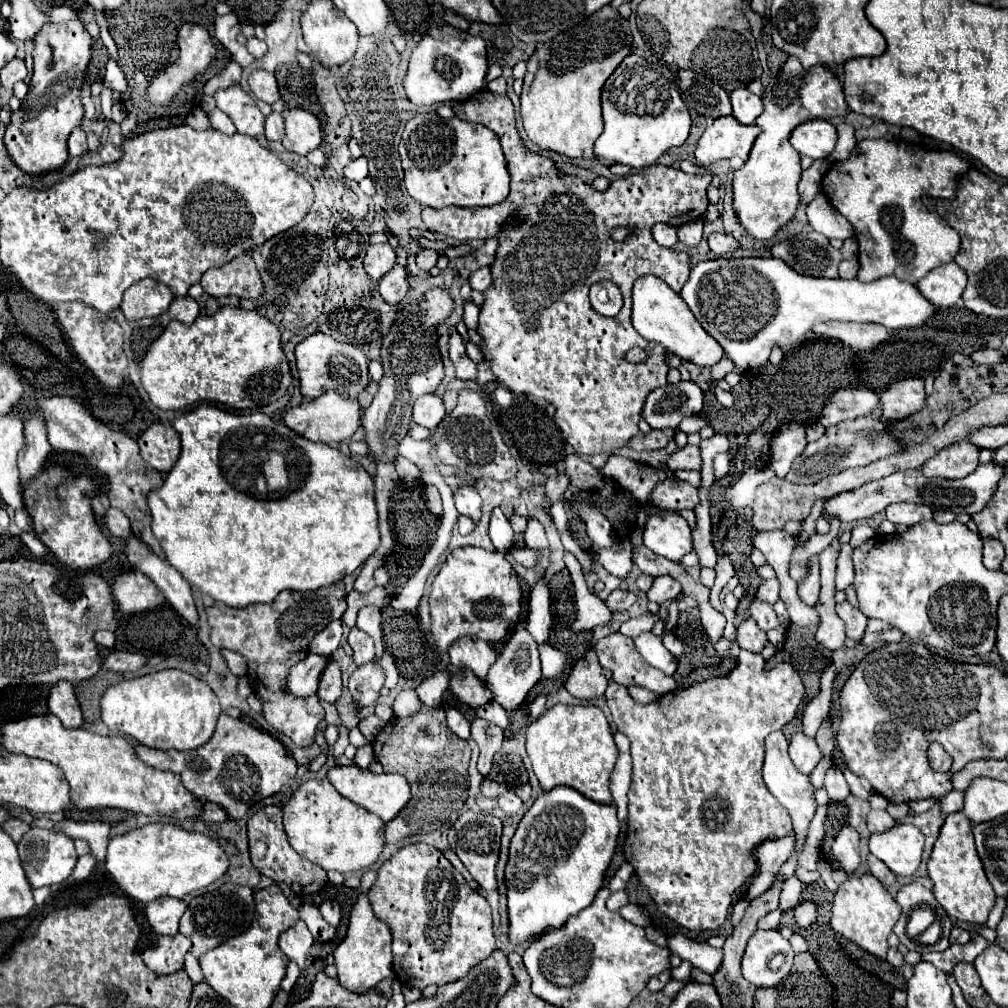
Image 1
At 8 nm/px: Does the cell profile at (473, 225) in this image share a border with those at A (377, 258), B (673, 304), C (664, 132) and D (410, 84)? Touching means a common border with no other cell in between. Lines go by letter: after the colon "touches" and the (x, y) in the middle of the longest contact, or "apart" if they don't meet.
A: apart
B: touches (631, 308)
C: touches (645, 167)
D: touches (472, 94)

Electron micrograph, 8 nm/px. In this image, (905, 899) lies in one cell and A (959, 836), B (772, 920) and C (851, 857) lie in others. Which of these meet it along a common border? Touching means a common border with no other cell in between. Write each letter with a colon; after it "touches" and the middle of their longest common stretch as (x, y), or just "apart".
A: touches (934, 894)
B: apart
C: apart

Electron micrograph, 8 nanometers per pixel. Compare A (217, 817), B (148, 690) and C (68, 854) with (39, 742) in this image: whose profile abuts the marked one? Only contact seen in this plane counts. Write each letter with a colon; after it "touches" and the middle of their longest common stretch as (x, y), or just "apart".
A: touches (202, 810)
B: touches (123, 736)
C: apart

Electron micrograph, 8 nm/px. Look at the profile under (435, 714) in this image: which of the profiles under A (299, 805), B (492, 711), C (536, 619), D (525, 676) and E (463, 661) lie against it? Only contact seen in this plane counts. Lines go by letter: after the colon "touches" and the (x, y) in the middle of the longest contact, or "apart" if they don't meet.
A: touches (384, 833)
B: apart
C: apart
D: apart
E: apart

